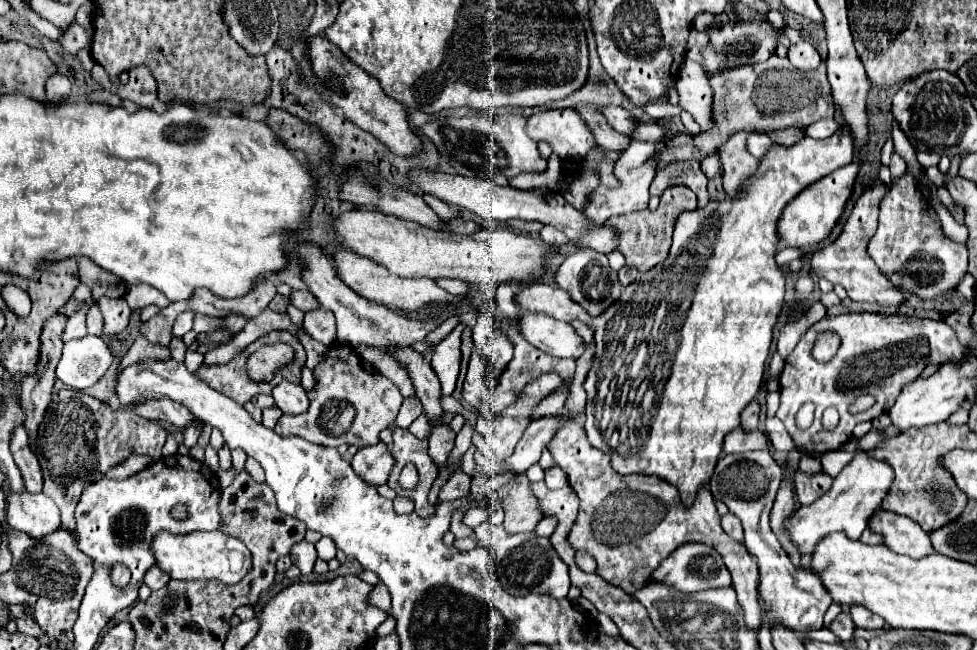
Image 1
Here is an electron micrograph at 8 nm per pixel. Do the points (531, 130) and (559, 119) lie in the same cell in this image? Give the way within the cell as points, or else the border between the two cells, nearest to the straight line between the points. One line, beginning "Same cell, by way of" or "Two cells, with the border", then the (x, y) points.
Same cell, by way of (550, 133)

